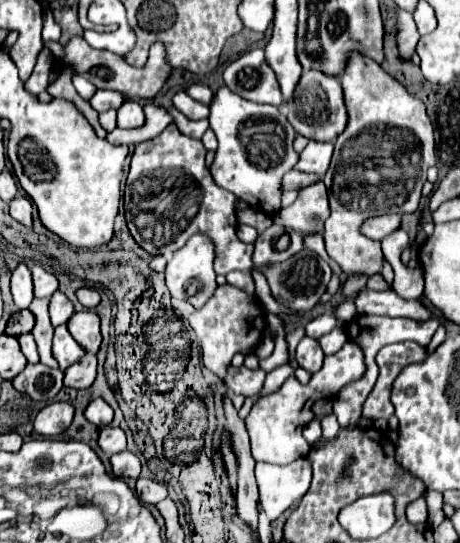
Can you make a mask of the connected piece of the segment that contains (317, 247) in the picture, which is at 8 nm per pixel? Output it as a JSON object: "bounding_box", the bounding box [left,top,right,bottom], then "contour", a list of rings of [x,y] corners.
{"bounding_box":[303,233,341,275],"contour":[[[307,233],[307,235],[303,235],[303,241],[305,241],[305,247],[307,247],[307,249],[315,251],[321,259],[325,259],[325,261],[331,265],[331,269],[333,269],[335,275],[341,275],[341,269],[339,269],[339,267],[335,265],[335,261],[327,255],[327,251],[325,251],[325,243],[323,243],[323,237],[321,237],[319,233]]]}

